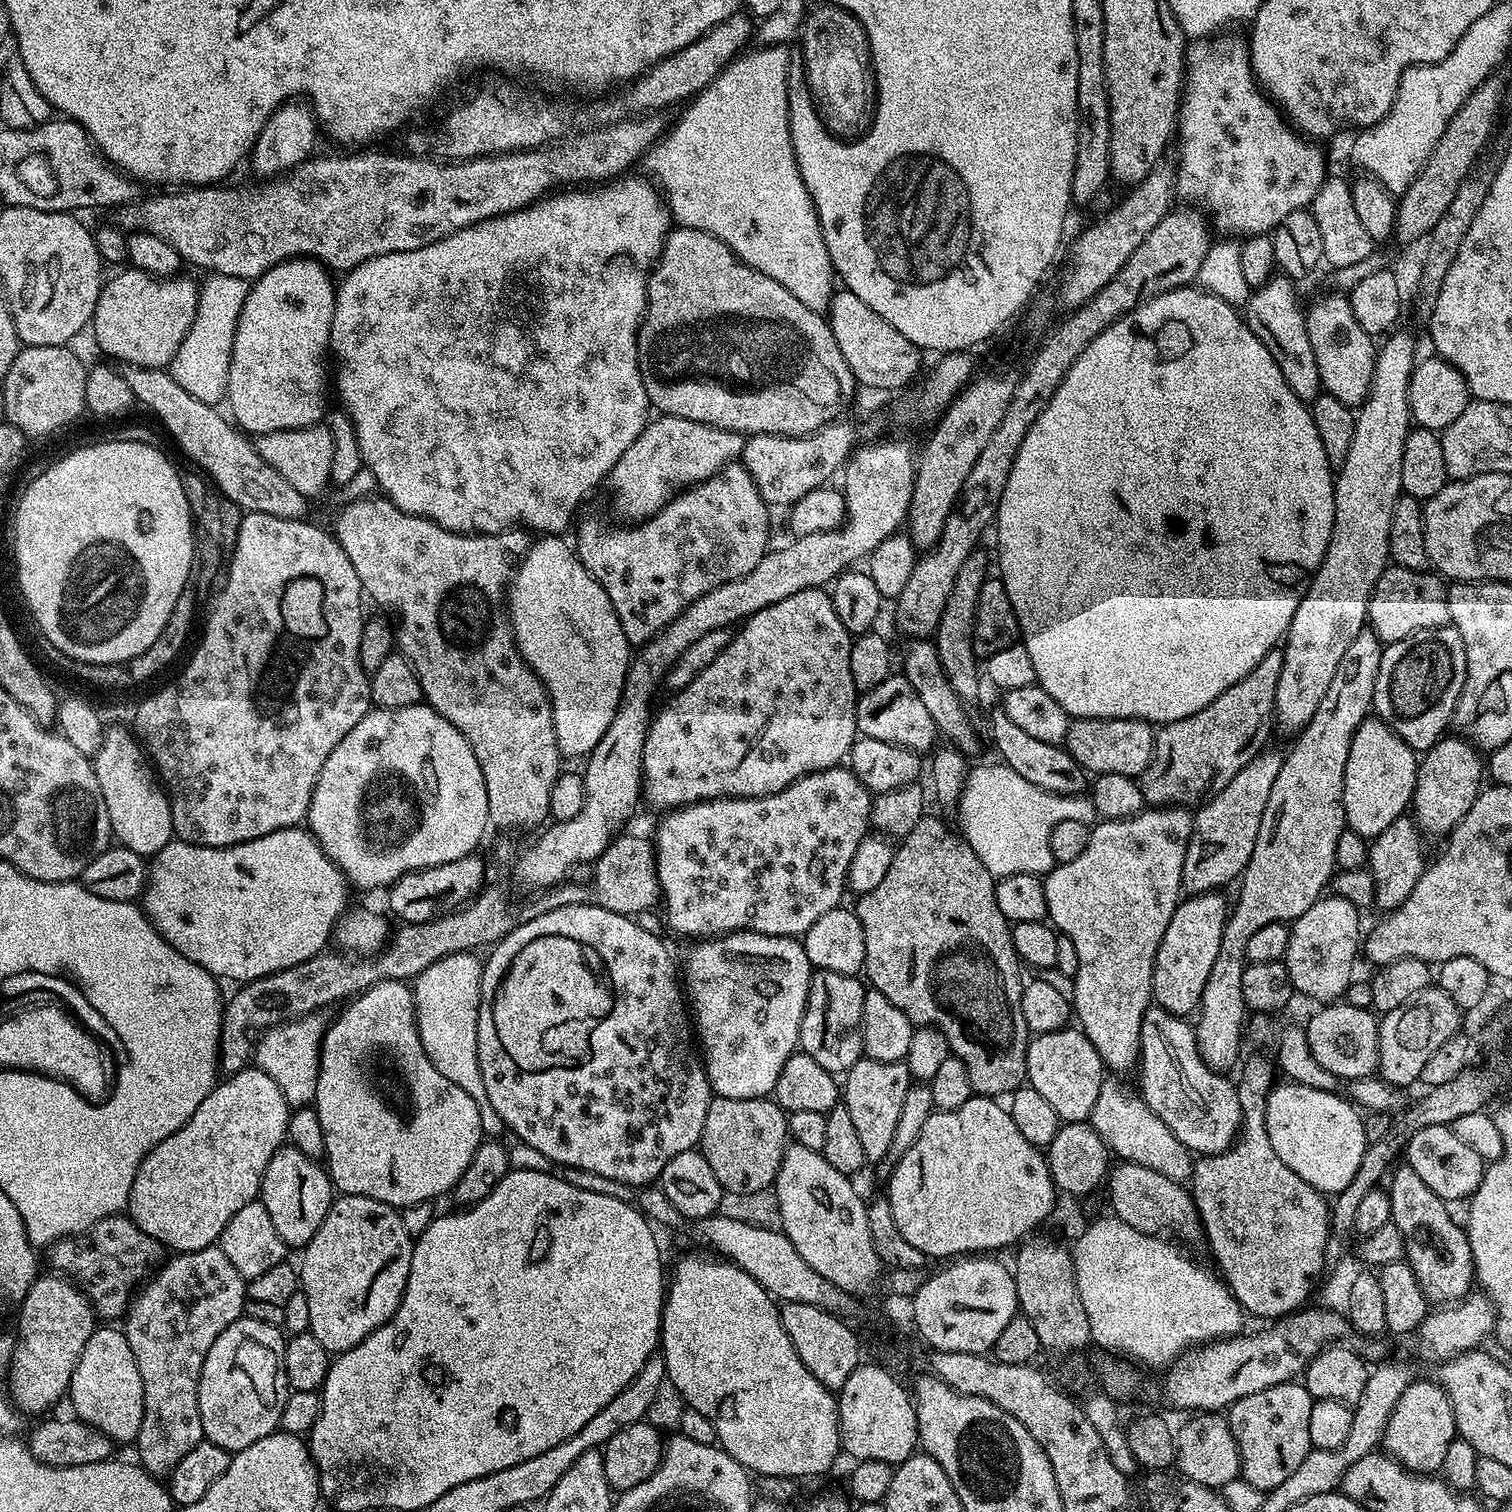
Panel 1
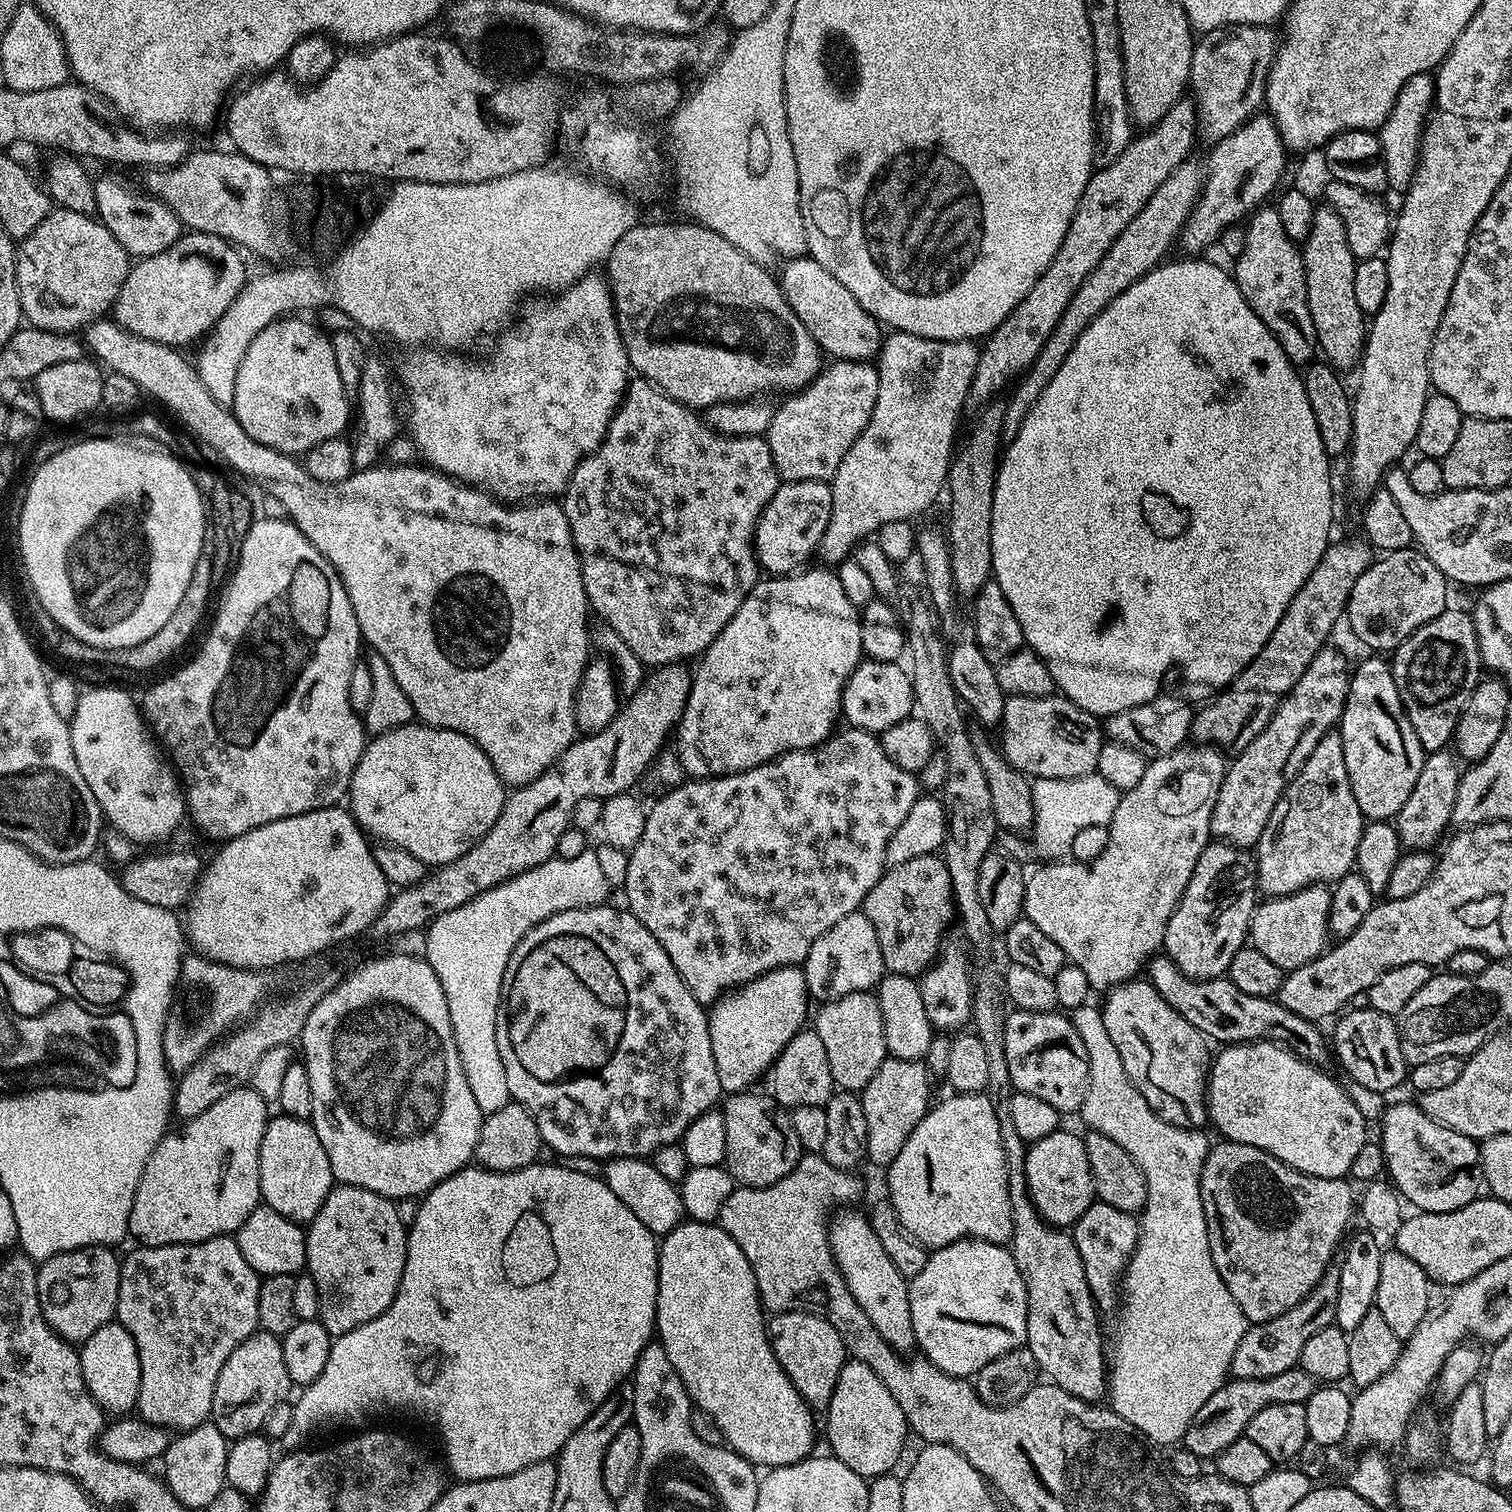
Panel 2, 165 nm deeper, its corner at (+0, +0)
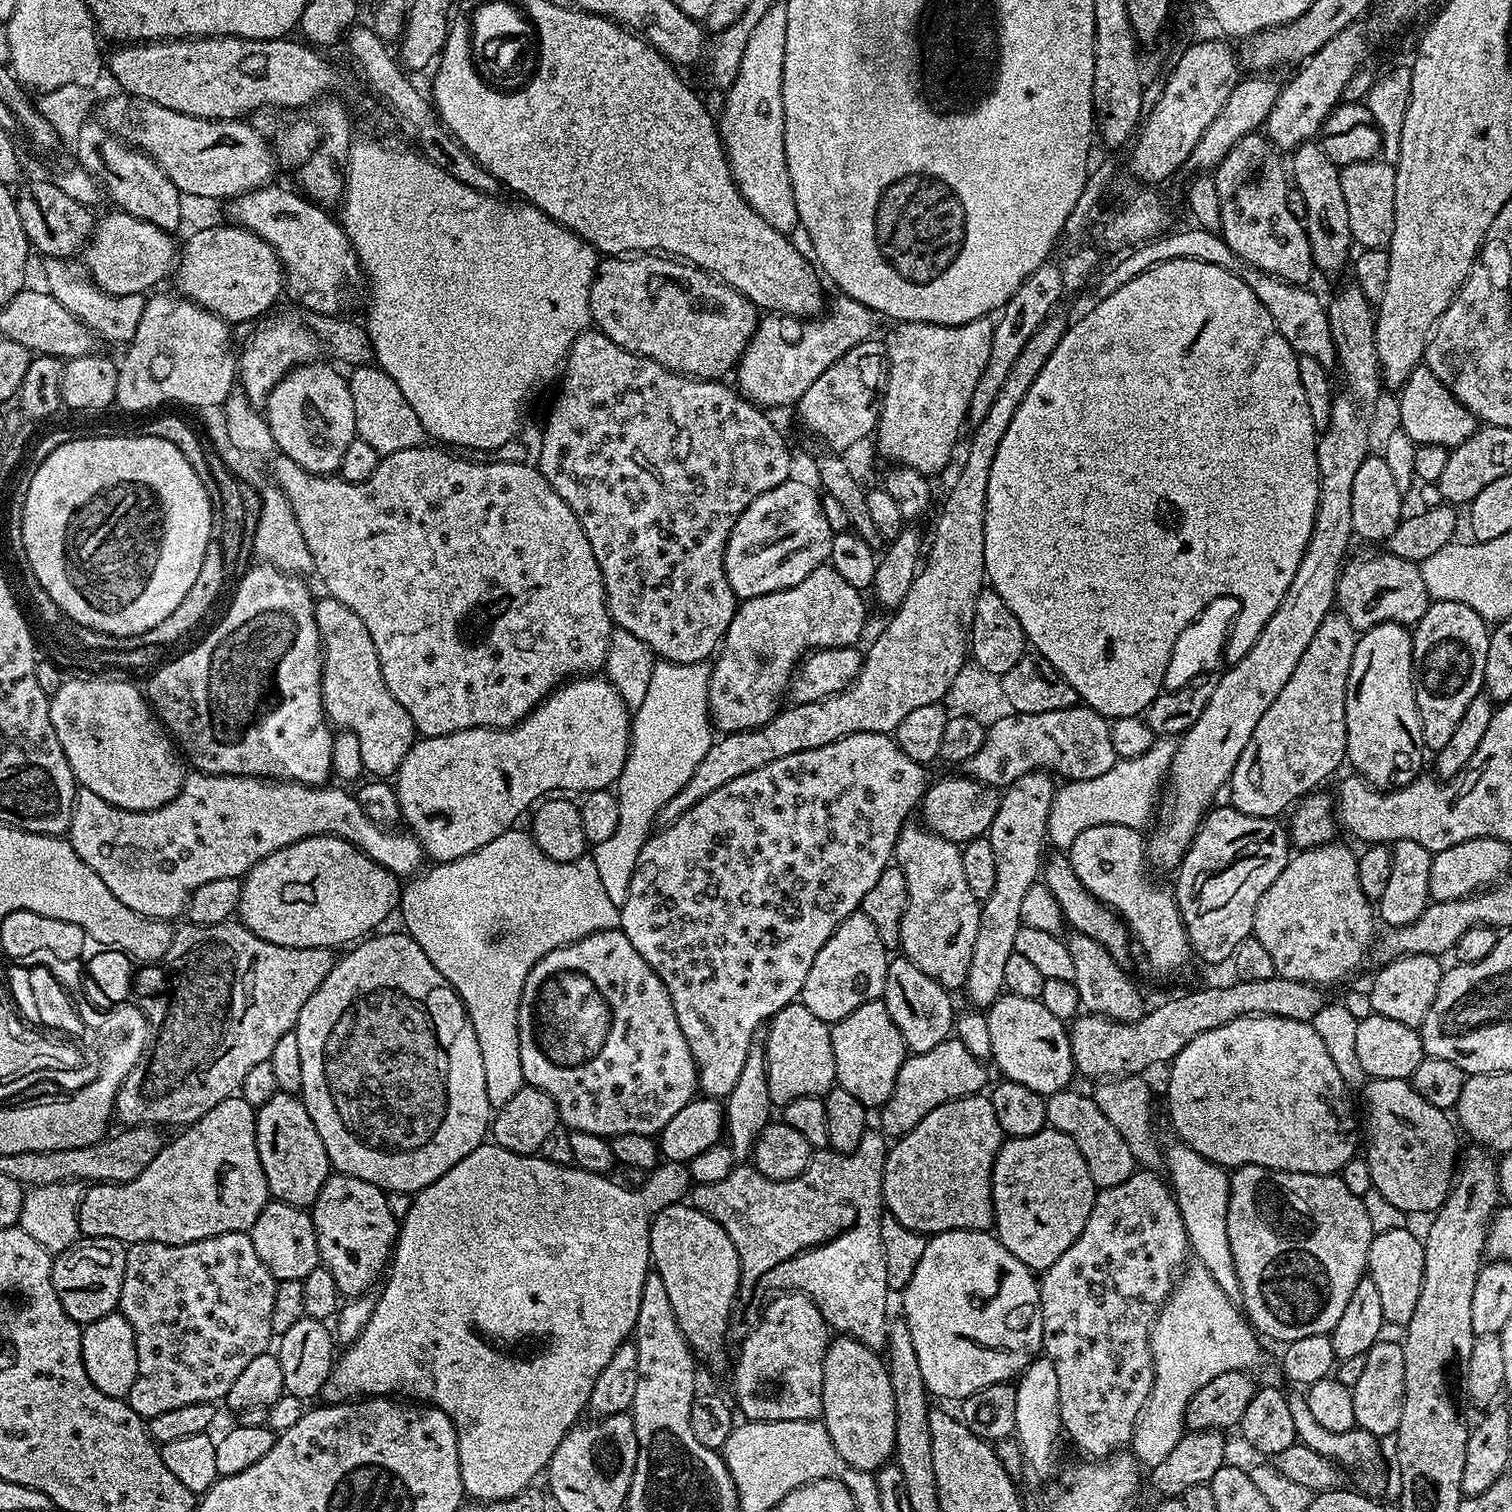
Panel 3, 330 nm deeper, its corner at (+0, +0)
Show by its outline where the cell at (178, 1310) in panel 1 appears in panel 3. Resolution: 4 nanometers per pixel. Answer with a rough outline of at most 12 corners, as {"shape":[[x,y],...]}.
{"shape":[[248,1232],[127,1245],[126,1397],[227,1397],[274,1340]]}

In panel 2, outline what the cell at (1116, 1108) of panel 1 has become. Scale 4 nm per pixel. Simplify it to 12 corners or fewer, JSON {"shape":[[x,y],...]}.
{"shape":[[1103,1011],[1079,1115],[1140,1167],[1110,1407],[1183,1441],[1250,1321],[1210,1254],[1210,1140],[1126,1074]]}

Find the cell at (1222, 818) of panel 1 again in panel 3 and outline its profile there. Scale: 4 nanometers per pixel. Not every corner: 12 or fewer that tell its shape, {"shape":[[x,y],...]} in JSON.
{"shape":[[1329,612],[1232,771],[1279,817],[1345,763],[1358,633]]}

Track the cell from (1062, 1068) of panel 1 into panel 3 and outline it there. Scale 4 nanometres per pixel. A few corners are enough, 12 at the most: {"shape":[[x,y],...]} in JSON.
{"shape":[[1001,994],[991,1063],[1042,1097],[1077,1075],[1065,1021]]}

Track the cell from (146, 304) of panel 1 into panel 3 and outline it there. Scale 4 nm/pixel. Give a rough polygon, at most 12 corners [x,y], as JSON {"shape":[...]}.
{"shape":[[224,224],[182,244],[183,299],[229,325],[259,321],[285,291],[258,234]]}

